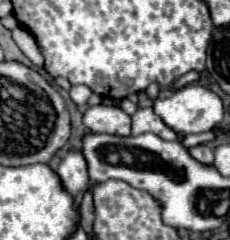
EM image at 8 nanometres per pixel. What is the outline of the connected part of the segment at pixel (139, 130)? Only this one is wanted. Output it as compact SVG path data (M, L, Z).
M138 108L136 114L132 116L132 134L138 136L138 134L144 134L144 132L152 132L164 140L176 140L176 132L170 130L160 116L156 116L154 108Z

